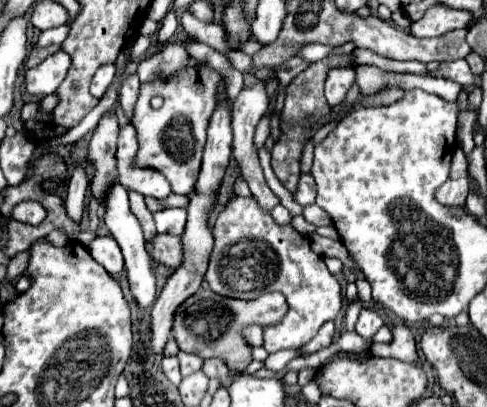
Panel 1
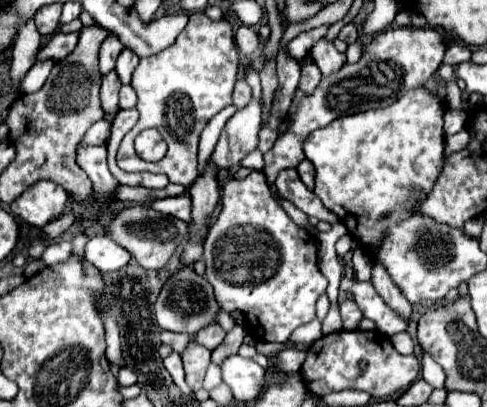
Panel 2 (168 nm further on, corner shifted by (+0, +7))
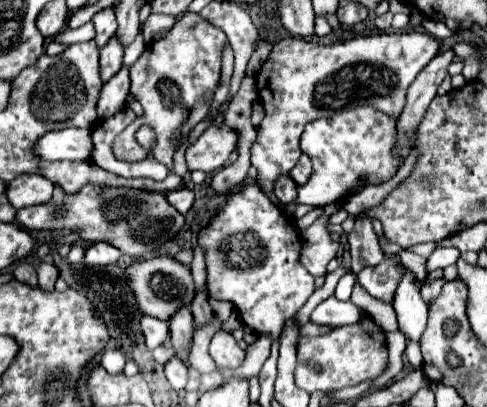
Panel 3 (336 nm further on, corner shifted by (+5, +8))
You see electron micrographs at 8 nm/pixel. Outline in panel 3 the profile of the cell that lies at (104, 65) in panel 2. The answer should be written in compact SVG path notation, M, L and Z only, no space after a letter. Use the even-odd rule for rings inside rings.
M105 8L105 10L97 12L93 16L93 24L95 24L95 30L97 30L97 36L95 36L97 48L107 46L107 42L113 38L113 34L117 30L117 22L115 22L113 8Z

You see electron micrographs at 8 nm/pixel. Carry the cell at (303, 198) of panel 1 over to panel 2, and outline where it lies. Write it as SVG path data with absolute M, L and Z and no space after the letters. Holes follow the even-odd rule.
M304 159L304 161L296 167L296 171L298 171L302 183L304 183L308 189L314 189L314 167L310 165L310 161Z

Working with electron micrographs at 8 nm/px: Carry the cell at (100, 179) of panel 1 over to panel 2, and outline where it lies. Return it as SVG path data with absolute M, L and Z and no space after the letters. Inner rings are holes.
M114 71L106 73L102 77L102 87L100 87L100 99L102 99L102 109L104 111L118 111L118 91L122 83L118 81L118 75Z

